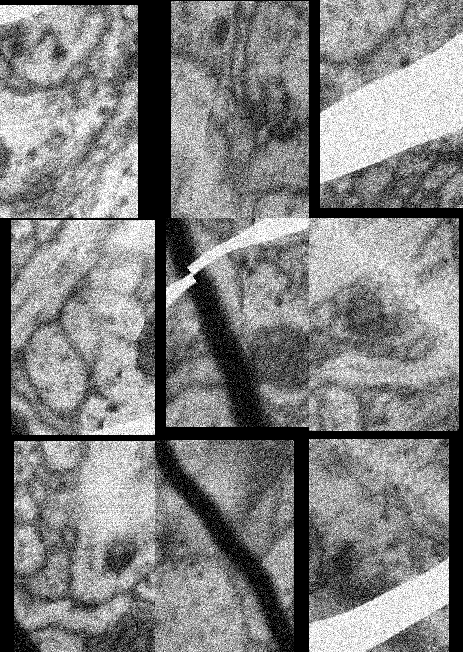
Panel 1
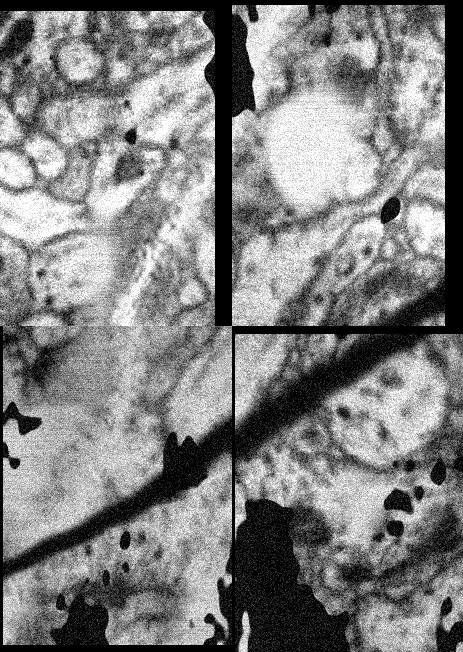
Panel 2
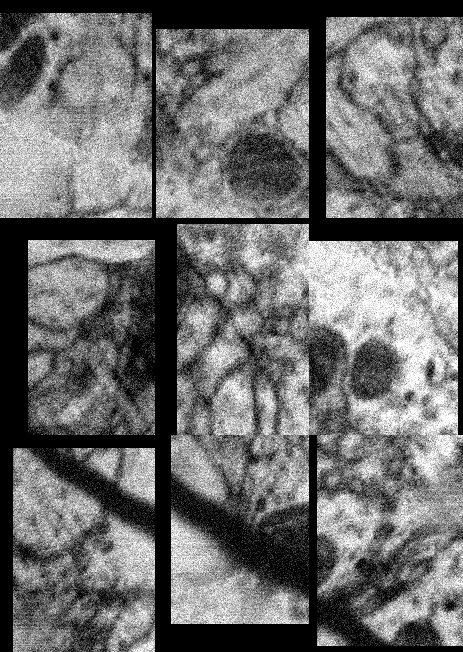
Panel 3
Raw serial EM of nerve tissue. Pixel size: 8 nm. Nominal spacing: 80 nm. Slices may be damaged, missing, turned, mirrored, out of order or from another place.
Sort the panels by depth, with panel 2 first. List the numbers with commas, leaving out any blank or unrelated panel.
2, 1, 3

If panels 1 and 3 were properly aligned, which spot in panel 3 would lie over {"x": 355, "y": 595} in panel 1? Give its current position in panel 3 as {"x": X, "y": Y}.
{"x": 375, "y": 407}

